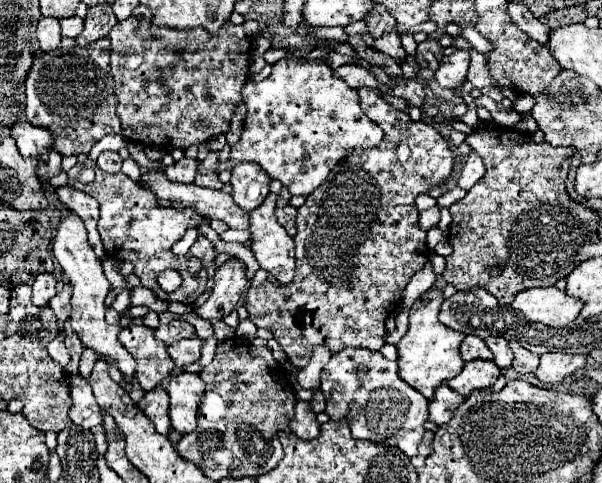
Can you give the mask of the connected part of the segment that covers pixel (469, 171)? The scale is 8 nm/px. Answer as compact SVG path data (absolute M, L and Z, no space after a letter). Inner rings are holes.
M470 152L470 156L468 156L468 160L466 160L466 164L460 172L460 178L458 178L456 186L462 188L462 190L470 190L482 176L484 176L484 162L478 154Z

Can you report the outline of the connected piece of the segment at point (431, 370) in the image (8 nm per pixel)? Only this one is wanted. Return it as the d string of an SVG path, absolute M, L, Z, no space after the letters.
M430 288L422 298L418 298L410 310L408 332L396 344L396 348L398 348L398 360L396 360L398 374L404 378L404 382L408 382L418 392L422 392L428 400L432 398L434 390L444 380L456 376L464 366L464 360L460 358L460 352L458 352L458 346L460 346L464 334L440 324L438 310L440 310L442 300L444 300L442 290L438 290L438 288Z

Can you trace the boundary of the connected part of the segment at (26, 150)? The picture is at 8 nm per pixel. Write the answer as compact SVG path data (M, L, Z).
M16 122L10 128L10 136L16 140L16 146L22 156L44 156L44 148L52 146L52 134L44 128L36 128L28 122Z

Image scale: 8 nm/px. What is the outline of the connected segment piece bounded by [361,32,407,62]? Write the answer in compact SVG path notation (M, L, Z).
M390 32L388 36L374 39L369 34L361 34L363 41L370 47L394 58L397 62L404 60L407 56L400 40L400 35L396 32Z

